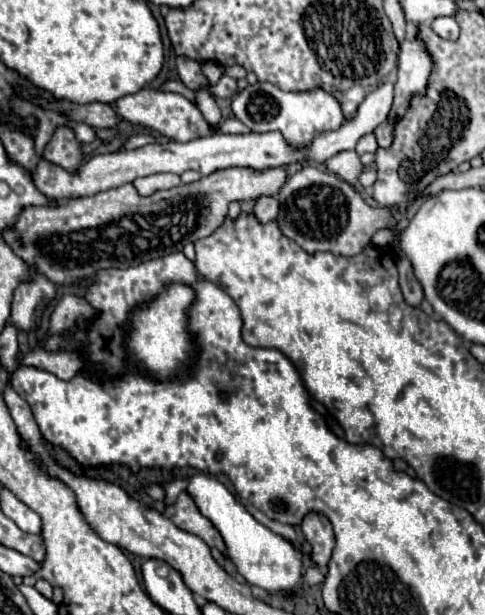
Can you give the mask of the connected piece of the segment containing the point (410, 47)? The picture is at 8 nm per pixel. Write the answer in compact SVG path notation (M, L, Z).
M414 38L400 44L398 80L394 84L394 104L390 112L392 120L404 114L412 94L424 94L430 70L432 70L432 60L420 40Z

